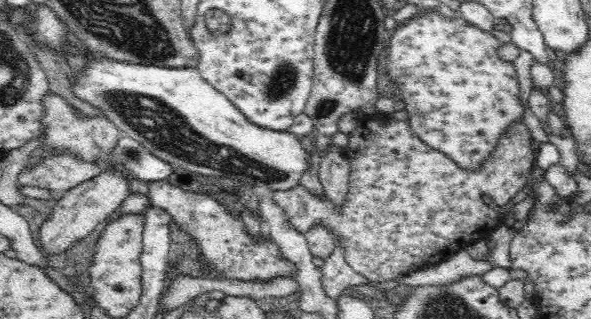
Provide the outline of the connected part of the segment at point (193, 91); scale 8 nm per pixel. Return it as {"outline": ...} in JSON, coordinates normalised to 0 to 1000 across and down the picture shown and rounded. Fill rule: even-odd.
{"outline":[[[115,110],[98,160],[140,185],[140,207],[127,213],[124,298],[168,342],[208,420],[239,448],[255,486],[286,517],[308,524],[347,552],[391,558],[406,580],[420,577],[455,589],[462,602],[492,596],[508,577],[509,555],[531,520],[526,492],[509,455],[509,439],[489,414],[464,414],[426,389],[394,326],[359,276],[338,235],[333,210],[279,213],[215,191],[198,194],[179,176],[157,166]]]}

